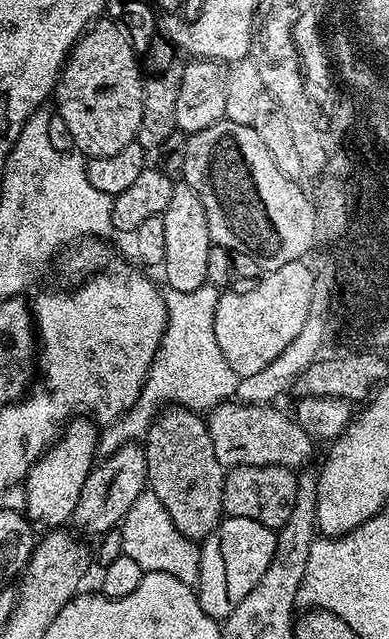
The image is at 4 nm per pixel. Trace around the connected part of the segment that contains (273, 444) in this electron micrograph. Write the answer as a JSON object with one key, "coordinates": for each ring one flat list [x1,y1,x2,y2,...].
{"coordinates":[[227,401,217,404,206,419,210,441,214,441,214,457,225,469,278,465,300,469,305,466,314,440,296,424,291,414,271,410,262,403]]}

